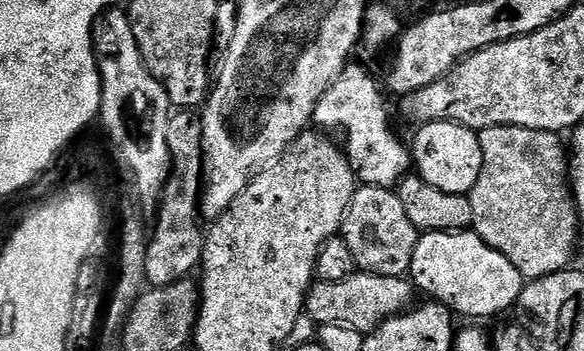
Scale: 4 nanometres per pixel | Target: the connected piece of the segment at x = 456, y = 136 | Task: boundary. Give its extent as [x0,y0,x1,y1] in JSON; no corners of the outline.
[413,122,483,195]

